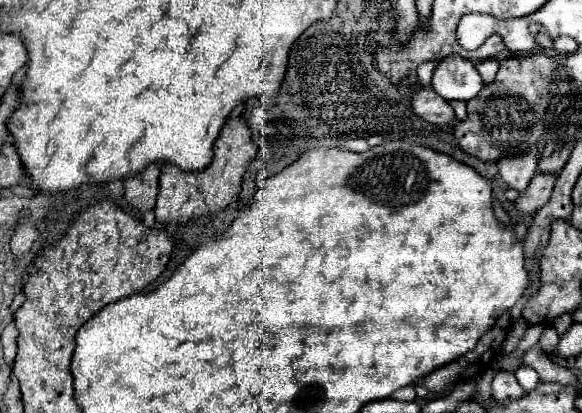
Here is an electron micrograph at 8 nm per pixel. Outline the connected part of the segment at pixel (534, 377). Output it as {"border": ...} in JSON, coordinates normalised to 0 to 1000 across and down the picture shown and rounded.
{"border":[[[893,886],[893,891],[887,896],[887,915],[890,915],[893,935],[897,935],[904,949],[911,949],[911,944],[928,925],[924,906],[921,906],[914,891],[907,891],[907,886]]]}

